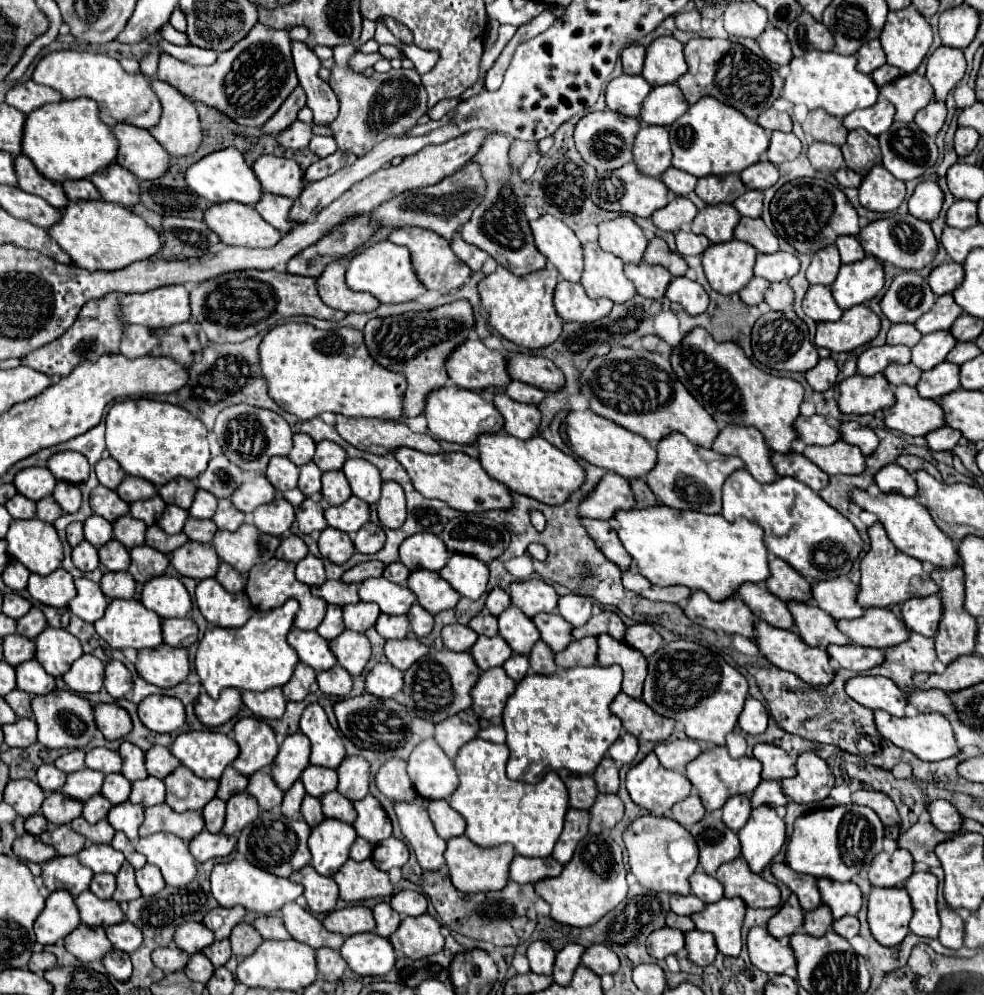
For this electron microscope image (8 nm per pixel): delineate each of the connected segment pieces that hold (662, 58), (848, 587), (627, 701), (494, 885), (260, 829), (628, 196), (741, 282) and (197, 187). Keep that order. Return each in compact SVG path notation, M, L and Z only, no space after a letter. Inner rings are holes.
M658 37L646 49L644 61L644 79L652 85L666 85L676 83L678 77L686 73L686 61L682 53L682 43L674 37Z
M834 577L832 581L818 581L812 585L812 599L834 619L856 619L864 613L856 603L856 593L858 585L846 577Z
M618 693L610 703L610 711L620 717L624 729L640 741L662 743L670 737L674 721L660 717L642 699L632 699L626 693Z
M456 837L448 841L448 849L444 853L446 865L450 869L452 883L464 891L464 893L478 893L478 891L498 891L506 885L508 881L508 871L510 863L514 859L514 849L512 845L498 845L492 849L484 849L468 841L468 837Z
M280 809L264 811L256 821L252 821L248 827L242 829L242 835L238 839L238 853L244 855L252 865L278 875L278 877L290 877L292 871L302 869L310 863L310 851L308 851L308 835L310 827L302 819L288 819L280 813Z
M628 163L620 169L614 169L612 173L604 173L594 181L592 187L592 201L608 211L620 211L620 213L632 213L638 217L650 217L656 209L664 207L668 203L668 189L660 179L644 177L640 169L636 169L636 163Z
M738 239L708 245L708 249L702 253L702 265L704 265L704 275L710 283L710 287L718 293L724 293L724 295L738 293L754 277L752 269L754 269L756 253L758 251L752 245L748 245L744 241L738 241Z
M220 149L216 153L208 153L194 165L190 165L184 173L188 187L198 193L200 197L208 199L210 203L224 203L224 201L238 201L244 205L254 205L260 199L262 187L256 179L254 171L246 165L244 155L238 149Z

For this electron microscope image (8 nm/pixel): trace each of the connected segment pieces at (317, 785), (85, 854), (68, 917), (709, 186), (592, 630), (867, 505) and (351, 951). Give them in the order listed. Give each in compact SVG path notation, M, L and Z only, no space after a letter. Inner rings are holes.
M308 765L302 773L302 783L306 787L306 793L312 797L322 797L328 791L334 791L338 785L338 773L326 767L314 767Z
M88 845L86 849L78 853L78 861L90 867L94 873L114 873L116 875L124 863L124 855L112 849L112 845Z
M54 891L46 899L46 907L34 923L36 941L40 945L54 945L62 941L80 925L80 915L74 897L66 891Z
M708 175L704 179L698 179L696 185L696 195L708 205L732 203L744 191L746 187L738 175Z
M600 611L600 613L596 613L586 625L576 627L576 629L572 631L574 639L582 639L582 637L586 637L586 635L598 637L598 635L602 635L602 633L608 633L608 635L612 635L612 637L616 637L616 639L624 639L626 625L622 623L622 619L620 619L614 611Z
M850 489L850 501L856 503L858 507L862 507L864 511L870 511L878 517L878 521L884 525L890 541L904 553L920 559L920 561L928 561L934 567L952 567L954 563L958 563L958 553L954 547L954 541L950 537L946 537L936 523L932 521L928 509L924 509L924 505L920 505L914 497L904 497L898 493L878 493L878 495L870 495L864 489Z
M360 933L348 937L340 953L348 967L362 977L382 977L392 969L396 961L390 941L376 933Z

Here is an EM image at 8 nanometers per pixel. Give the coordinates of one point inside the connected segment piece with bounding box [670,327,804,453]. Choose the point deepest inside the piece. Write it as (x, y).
(721, 378)

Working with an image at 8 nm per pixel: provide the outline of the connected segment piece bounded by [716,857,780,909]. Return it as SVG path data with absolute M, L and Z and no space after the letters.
M742 857L720 865L716 877L724 885L724 897L740 897L748 907L754 909L780 905L780 889L752 873Z

